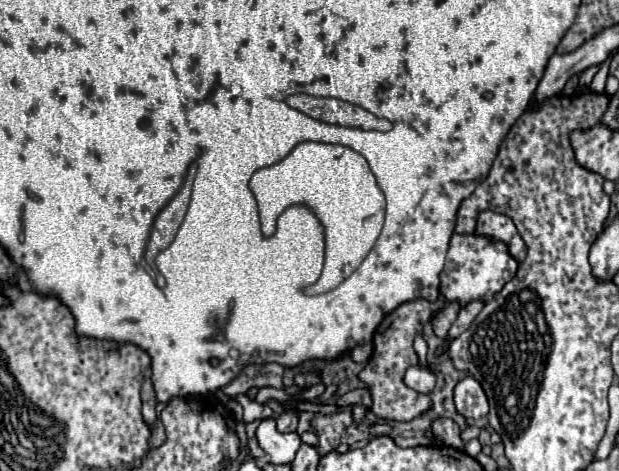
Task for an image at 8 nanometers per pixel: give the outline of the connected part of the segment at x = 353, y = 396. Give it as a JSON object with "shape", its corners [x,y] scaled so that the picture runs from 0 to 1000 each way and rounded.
{"shape":[[[577,824],[577,828],[567,828],[548,845],[538,849],[541,858],[548,862],[564,862],[564,858],[590,858],[593,866],[599,862],[599,832],[596,824]]]}

